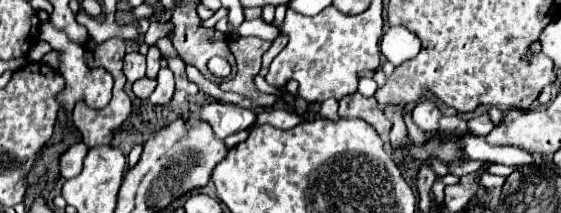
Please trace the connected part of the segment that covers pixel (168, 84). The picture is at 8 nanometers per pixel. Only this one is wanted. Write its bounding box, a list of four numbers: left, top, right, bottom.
[149,66,175,104]

